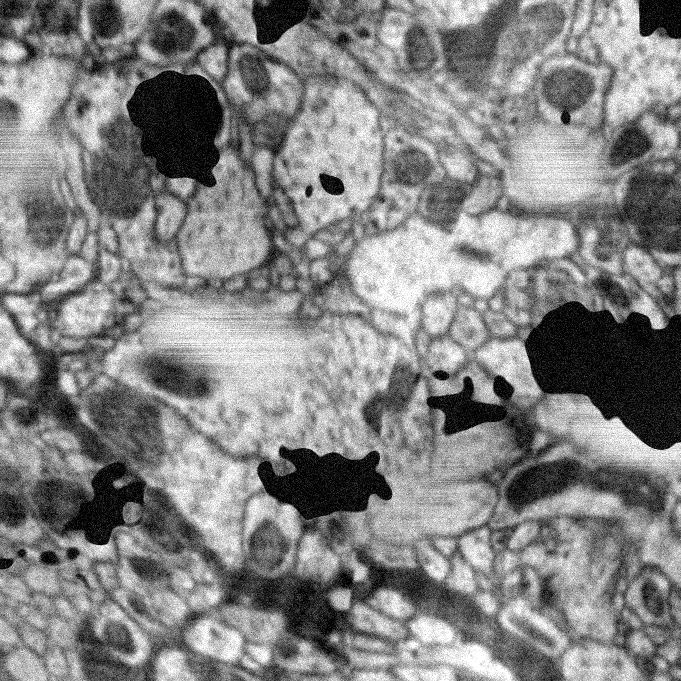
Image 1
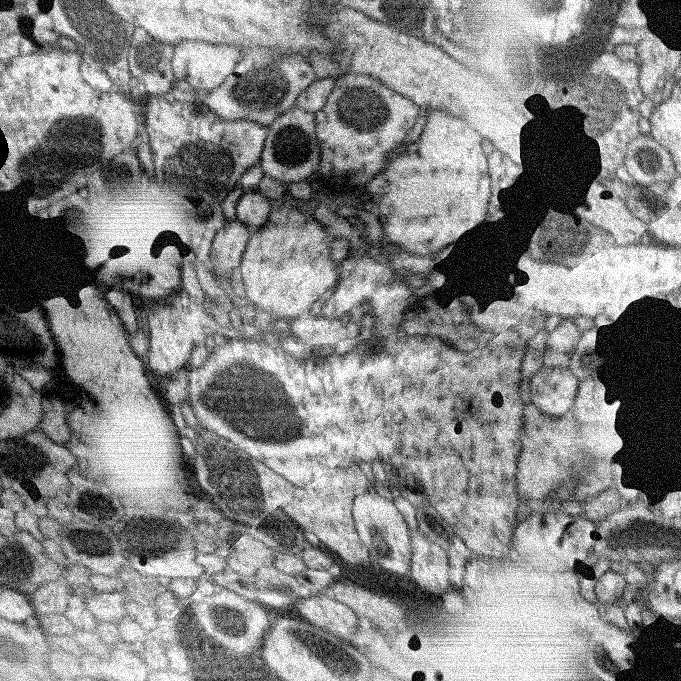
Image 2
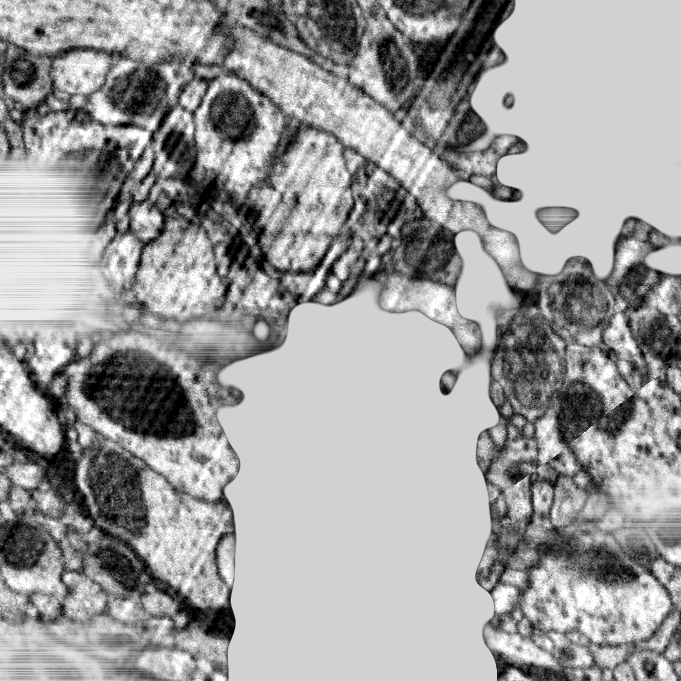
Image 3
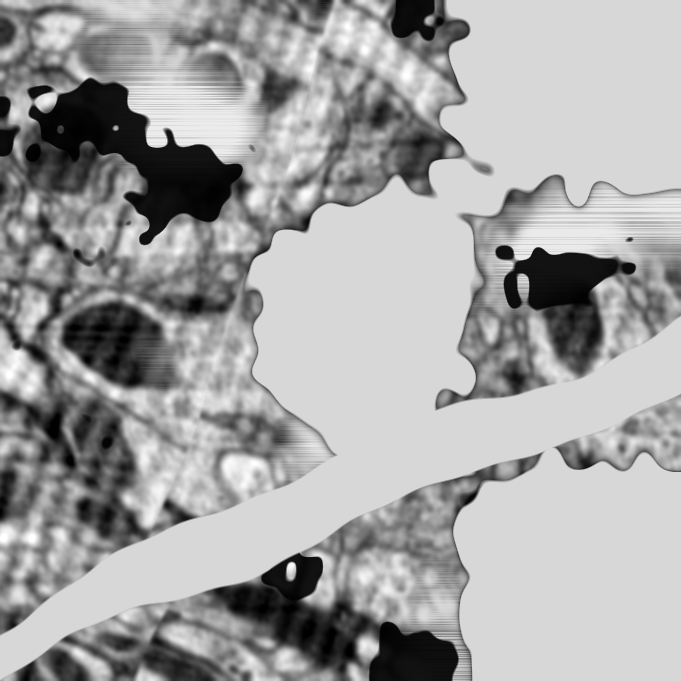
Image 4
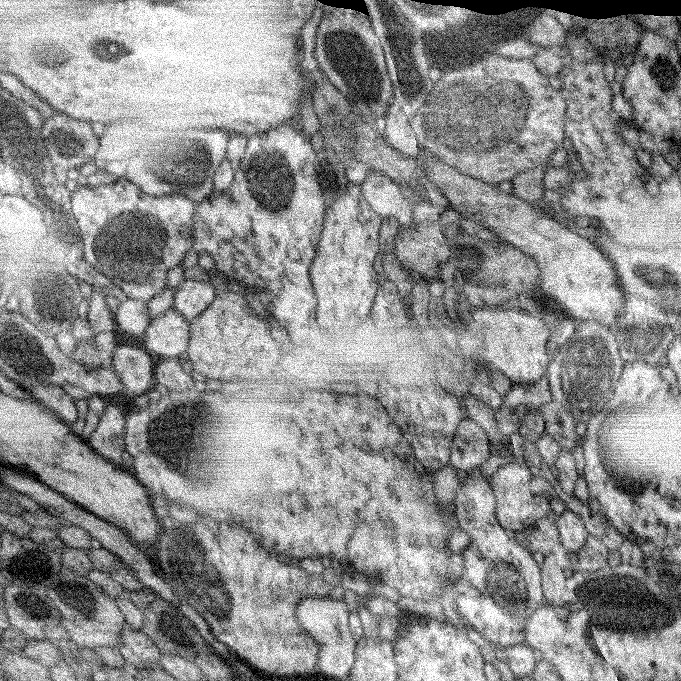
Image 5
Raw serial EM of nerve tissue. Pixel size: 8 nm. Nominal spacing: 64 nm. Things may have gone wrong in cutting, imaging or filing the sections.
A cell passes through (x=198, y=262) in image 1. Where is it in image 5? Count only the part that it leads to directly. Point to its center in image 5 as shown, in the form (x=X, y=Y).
(x=232, y=344)

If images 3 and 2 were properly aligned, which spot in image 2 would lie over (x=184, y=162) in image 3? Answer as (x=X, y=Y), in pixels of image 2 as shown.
(x=299, y=160)

